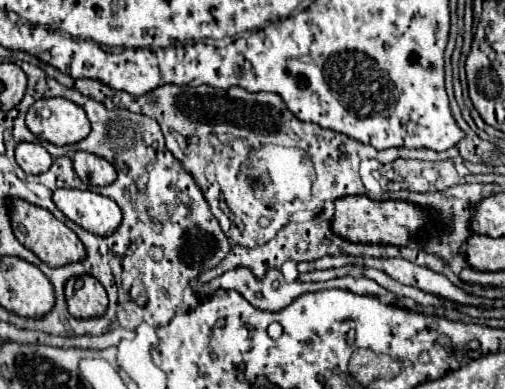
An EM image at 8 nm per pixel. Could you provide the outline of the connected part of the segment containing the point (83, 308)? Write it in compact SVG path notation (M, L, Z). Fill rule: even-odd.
M93 276L69 278L65 284L65 298L69 312L77 318L101 316L107 308L107 292Z

